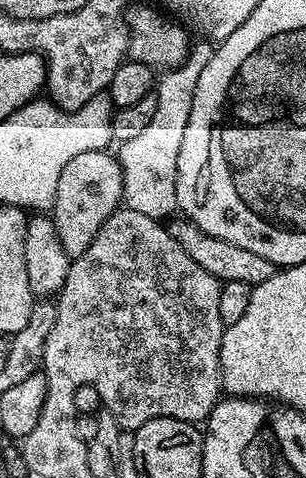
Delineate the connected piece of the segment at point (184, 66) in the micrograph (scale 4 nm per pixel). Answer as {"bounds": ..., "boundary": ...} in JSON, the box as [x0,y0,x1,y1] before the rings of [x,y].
{"bounds":[119,40,214,220],"boundary":[[[201,40],[198,46],[196,43],[190,49],[181,65],[166,69],[160,75],[155,86],[157,107],[151,124],[147,124],[145,131],[135,136],[135,140],[124,143],[122,150],[125,151],[120,151],[119,154],[125,175],[123,202],[128,209],[143,212],[143,216],[151,216],[158,220],[168,219],[168,214],[178,209],[177,165],[183,148],[183,134],[187,132],[187,122],[191,116],[199,76],[203,68],[207,68],[207,60],[211,60],[213,51],[214,47],[208,41]]]}

